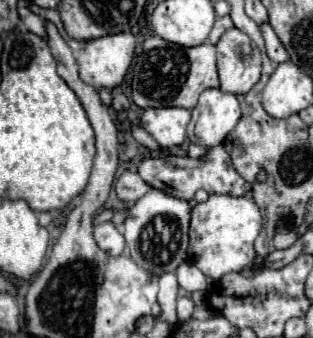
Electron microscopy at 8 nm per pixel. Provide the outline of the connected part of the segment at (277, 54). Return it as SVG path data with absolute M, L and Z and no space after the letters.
M278 37L268 41L266 51L268 51L268 57L270 57L274 63L284 63L284 61L290 59L290 57L288 57L288 51L284 49L284 45L282 45L282 41L280 41Z

